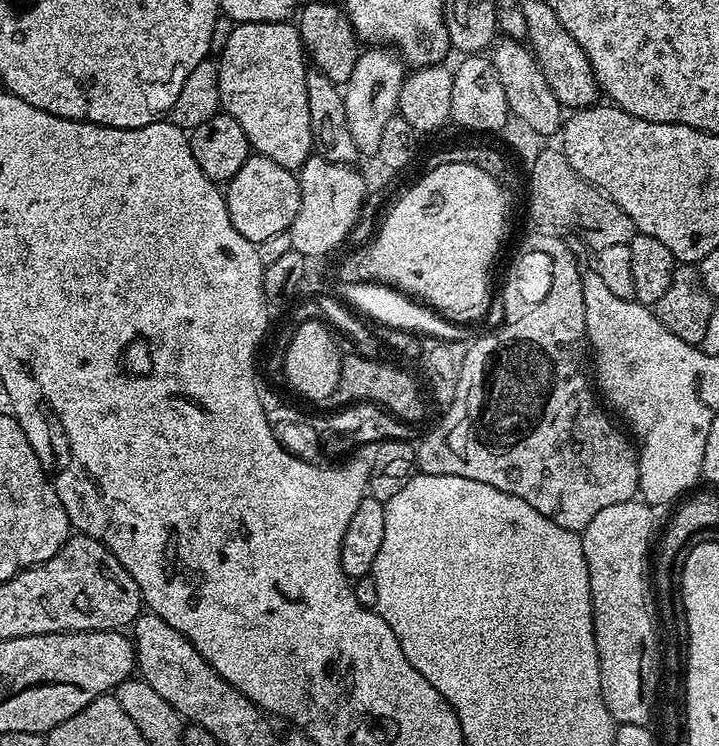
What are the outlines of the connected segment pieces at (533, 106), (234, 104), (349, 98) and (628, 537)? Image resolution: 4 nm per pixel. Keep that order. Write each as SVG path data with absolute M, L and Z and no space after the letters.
M504 38L491 49L490 59L494 70L498 72L499 81L502 82L502 90L506 90L509 113L522 118L531 129L536 130L544 138L550 138L555 132L557 135L562 128L562 106L558 98L554 98L554 90L550 90L546 74L542 74L540 63L532 55L531 48L519 40Z
M246 22L236 24L224 40L224 49L218 55L218 90L223 115L234 118L246 134L249 149L257 156L270 158L278 166L298 170L313 155L310 130L310 106L306 103L306 78L310 68L306 63L304 43L295 23Z
M372 46L361 51L354 66L354 74L350 74L347 84L342 88L346 102L346 122L361 157L378 157L382 126L386 126L386 122L390 122L390 118L397 115L398 94L405 75L406 65L395 51L384 46Z
M640 498L618 502L598 510L590 526L579 533L582 554L586 554L586 566L592 595L592 638L598 646L600 659L600 685L606 710L610 710L617 725L643 724L653 719L648 706L648 692L652 692L652 668L644 668L644 656L652 656L652 619L648 612L648 588L644 588L644 536L658 532L658 522L653 505Z

